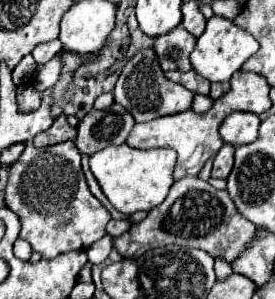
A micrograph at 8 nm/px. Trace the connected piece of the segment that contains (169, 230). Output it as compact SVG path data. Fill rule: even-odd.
M183 177L179 181L175 181L171 185L171 191L167 195L167 199L157 205L155 209L149 211L149 215L141 221L141 223L135 223L129 233L123 233L121 237L115 237L113 239L113 247L121 253L121 255L127 255L131 259L143 255L147 249L155 249L155 247L163 247L163 245L169 245L169 243L177 243L177 245L183 245L183 247L195 247L195 249L203 249L207 251L211 257L223 257L227 261L233 261L237 259L239 251L243 251L243 247L249 243L251 235L255 233L255 225L251 221L247 221L235 207L233 199L229 197L227 191L219 191L215 187L211 187L207 181L199 179L199 177Z

